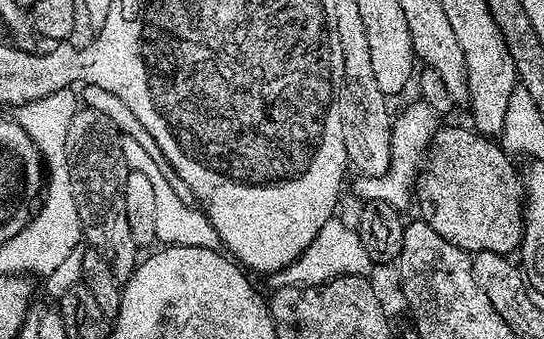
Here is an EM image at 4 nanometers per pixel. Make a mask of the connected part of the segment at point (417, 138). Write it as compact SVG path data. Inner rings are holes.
M423 101L415 102L410 104L401 115L395 116L392 125L392 160L387 174L385 176L365 175L357 178L356 191L361 195L361 200L386 201L386 205L394 205L397 209L404 209L411 199L413 202L418 176L425 165L433 136L438 130L436 115L432 112L435 110Z

